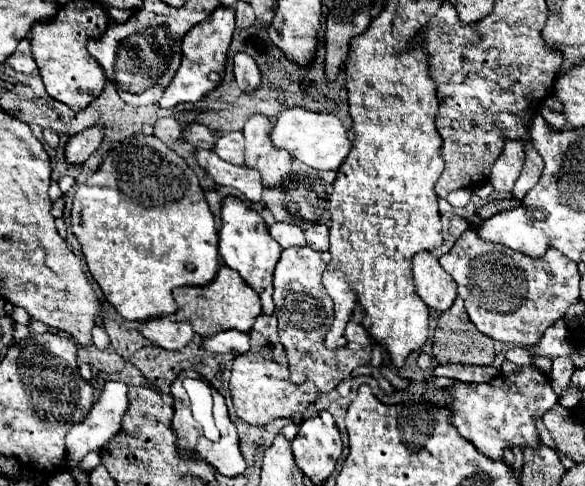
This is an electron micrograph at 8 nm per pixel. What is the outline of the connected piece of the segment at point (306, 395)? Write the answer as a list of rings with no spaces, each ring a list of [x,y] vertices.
[[[260,314],[250,330],[252,348],[246,354],[236,356],[230,376],[230,394],[238,418],[252,426],[266,426],[276,418],[298,418],[308,404],[320,398],[320,390],[314,384],[292,384],[288,372],[288,358],[278,336],[276,316]]]

